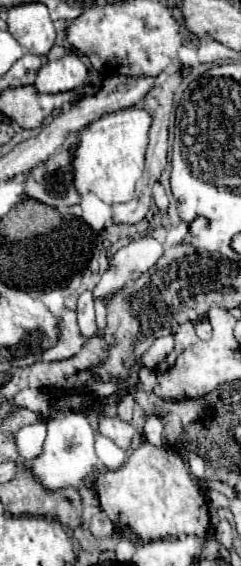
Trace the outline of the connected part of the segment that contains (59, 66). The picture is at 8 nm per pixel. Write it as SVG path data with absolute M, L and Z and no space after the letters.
M66 54L60 60L46 62L34 82L34 88L44 94L68 92L84 86L88 80L88 68L76 54Z

